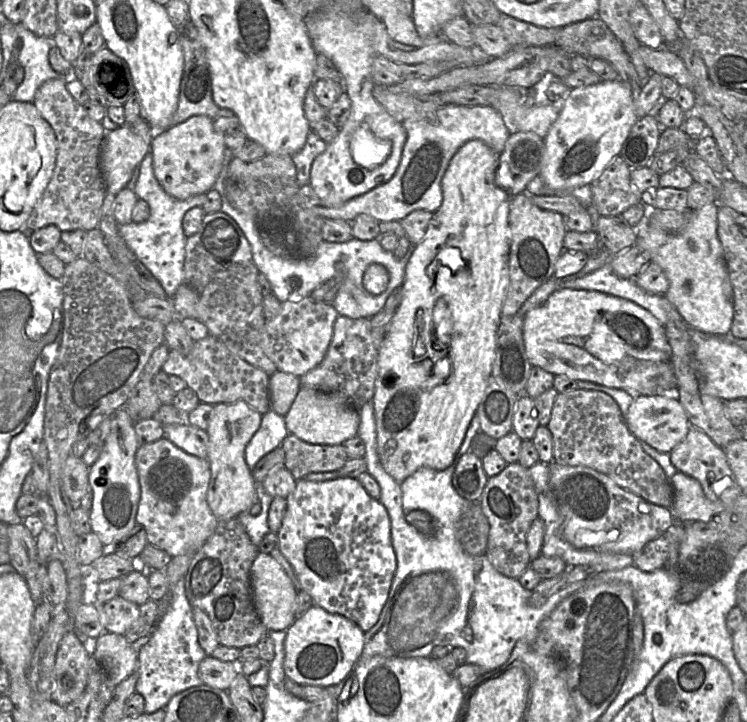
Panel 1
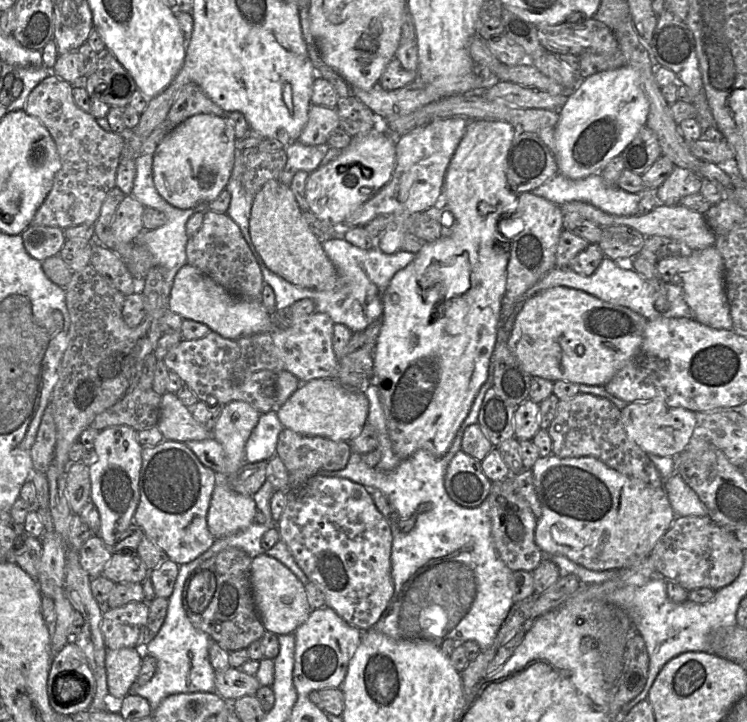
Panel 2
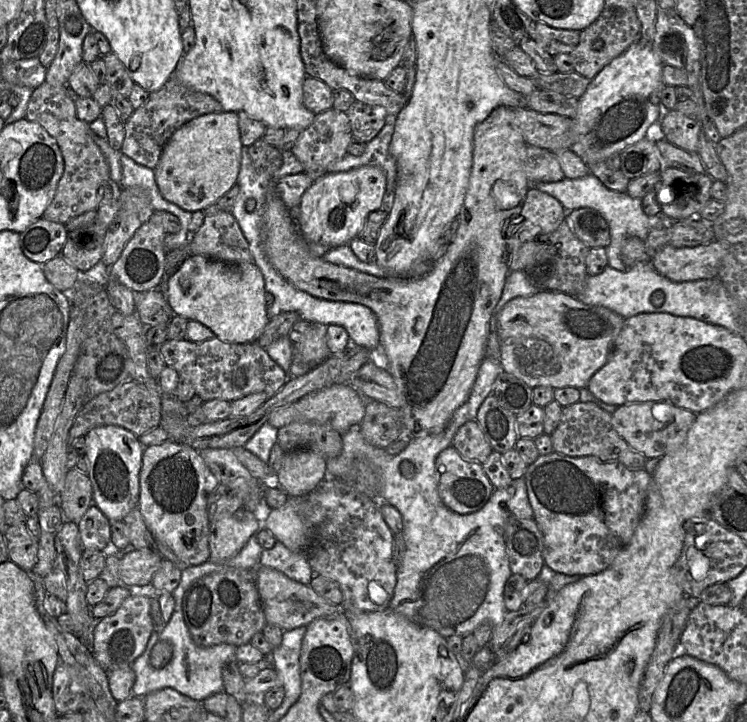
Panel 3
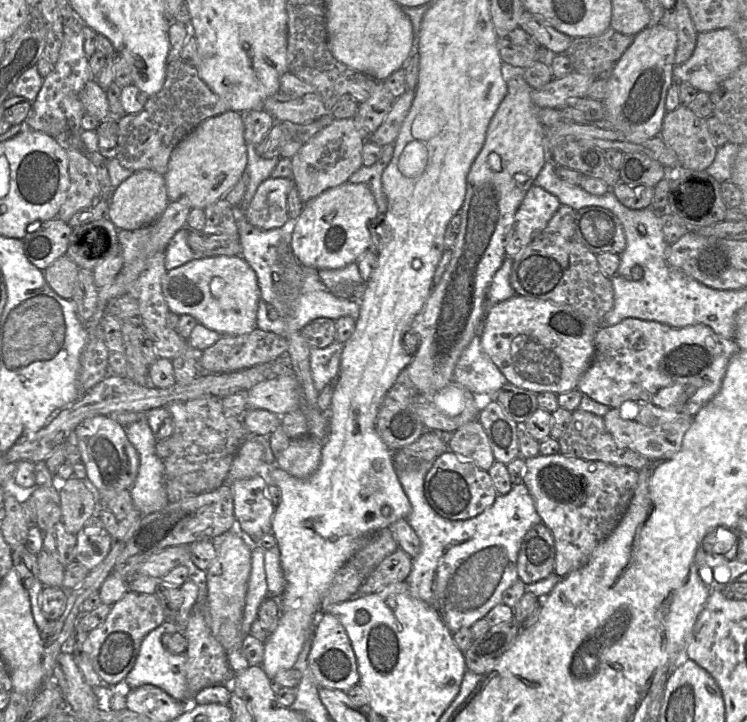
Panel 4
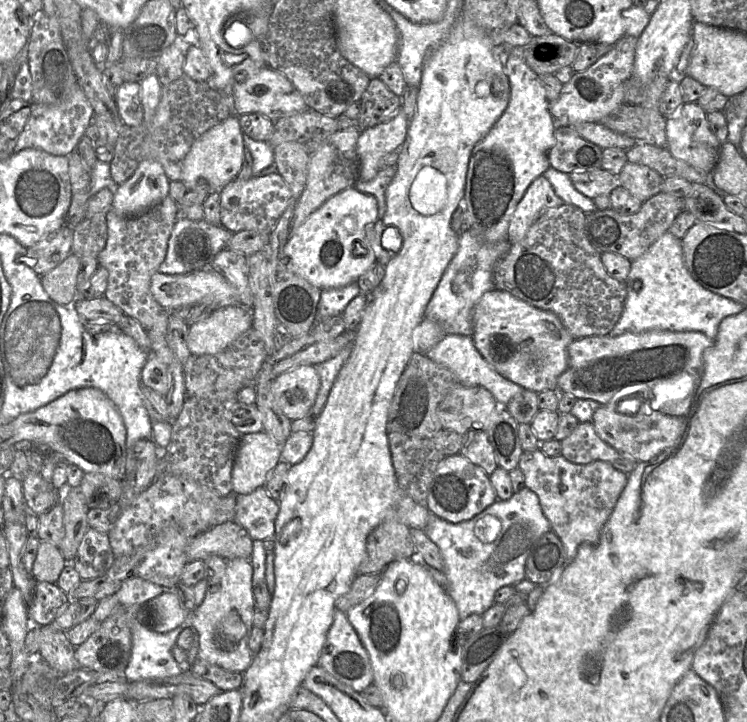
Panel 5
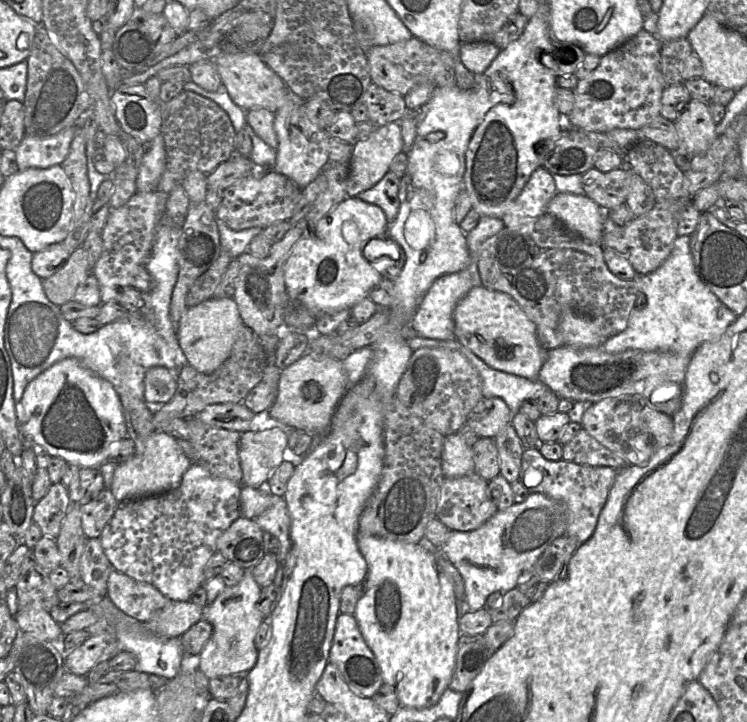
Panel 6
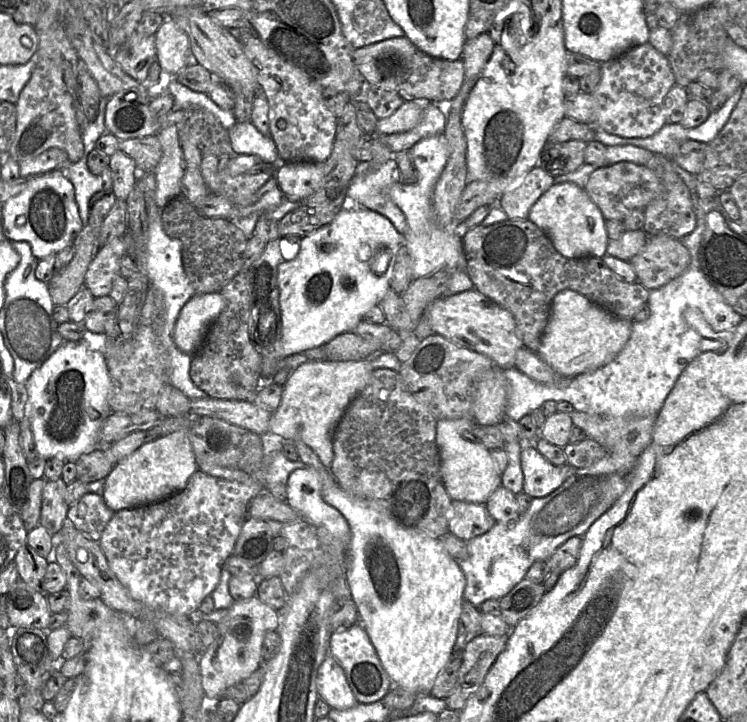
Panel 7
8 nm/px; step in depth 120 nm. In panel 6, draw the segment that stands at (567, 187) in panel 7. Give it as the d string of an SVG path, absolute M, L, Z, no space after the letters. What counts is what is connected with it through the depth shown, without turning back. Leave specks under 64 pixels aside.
M558 192L549 202L546 213L556 217L571 233L601 244L604 235L602 208L586 194Z

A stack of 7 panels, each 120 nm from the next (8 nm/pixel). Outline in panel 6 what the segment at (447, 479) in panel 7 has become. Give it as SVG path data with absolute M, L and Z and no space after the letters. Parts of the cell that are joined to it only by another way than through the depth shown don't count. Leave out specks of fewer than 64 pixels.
M458 432L444 437L442 472L446 478L457 478L476 472L472 447L468 446Z

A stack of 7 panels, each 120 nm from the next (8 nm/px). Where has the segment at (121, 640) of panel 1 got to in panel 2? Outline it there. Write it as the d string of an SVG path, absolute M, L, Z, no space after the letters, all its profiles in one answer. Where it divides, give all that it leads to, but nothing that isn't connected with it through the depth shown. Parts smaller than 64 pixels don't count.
M137 647L107 649L105 657L107 685L114 700L121 701L132 692L143 657L144 653Z

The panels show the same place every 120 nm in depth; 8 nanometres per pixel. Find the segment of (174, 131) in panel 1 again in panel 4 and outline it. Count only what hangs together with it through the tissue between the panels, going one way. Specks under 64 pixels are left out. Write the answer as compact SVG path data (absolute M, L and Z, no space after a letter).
M228 110L201 122L172 150L164 174L170 201L187 198L192 208L205 209L239 181L247 166L247 149L241 113Z

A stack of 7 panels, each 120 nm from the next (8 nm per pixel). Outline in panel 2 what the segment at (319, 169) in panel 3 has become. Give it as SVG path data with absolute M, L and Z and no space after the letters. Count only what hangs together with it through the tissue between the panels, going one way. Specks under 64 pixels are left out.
M311 104L308 120L297 141L303 145L326 144L331 132L339 127L336 108L327 108Z

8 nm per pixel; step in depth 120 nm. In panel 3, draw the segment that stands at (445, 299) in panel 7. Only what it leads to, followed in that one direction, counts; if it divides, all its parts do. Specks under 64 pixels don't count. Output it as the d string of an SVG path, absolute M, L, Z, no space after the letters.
M540 291L517 297L507 302L499 313L499 361L505 372L521 379L531 388L586 388L592 376L607 362L624 320L607 308L584 304L576 297L561 292Z

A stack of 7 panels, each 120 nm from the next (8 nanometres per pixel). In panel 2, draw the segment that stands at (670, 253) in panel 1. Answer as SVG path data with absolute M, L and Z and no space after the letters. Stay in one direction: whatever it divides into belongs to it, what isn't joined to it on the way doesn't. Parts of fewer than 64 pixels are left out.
M715 246L687 251L687 271L682 274L682 288L693 319L713 329L731 330L730 306L725 290L724 263Z

